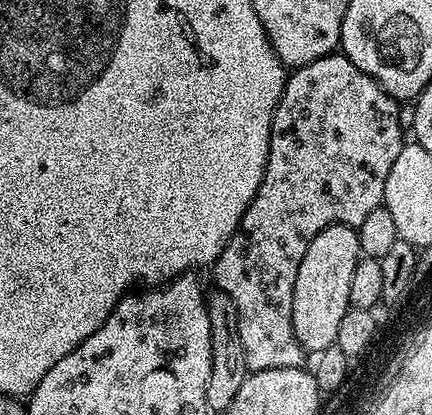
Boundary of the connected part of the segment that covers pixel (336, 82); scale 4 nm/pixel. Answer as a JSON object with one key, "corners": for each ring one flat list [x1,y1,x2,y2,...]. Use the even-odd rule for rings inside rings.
{"corners":[[343,54,319,56,314,62,295,69,285,79,284,92,276,103,276,107,272,109,272,129,268,139,268,161,262,178,262,186,258,186,258,194,254,194,246,214,242,214,239,229,232,235,230,242,226,242,222,254,216,259,214,265,214,271,216,271,215,287,221,292,230,294,230,298,236,307,238,335,242,337,242,354,246,354,246,366,249,372,298,368,305,363,306,353,300,343,296,341,294,322,292,321,294,278,298,278,298,266,302,263,302,254,306,254,306,246,310,246,312,239,322,230,326,230,326,226,334,226,335,224,359,226,362,218,366,218,366,214,370,214,370,210,383,205,386,178,390,178,390,169,394,166,398,154,406,143,404,132,400,129,400,108,401,105,397,100,377,80,370,78,370,74,358,70,358,66,354,66,354,62,350,62,347,56]]}

